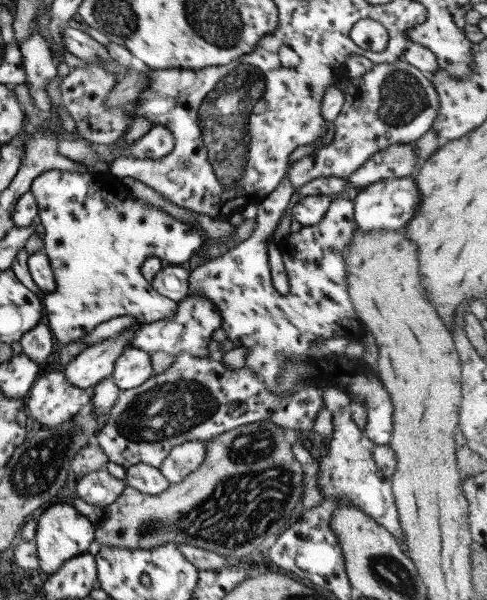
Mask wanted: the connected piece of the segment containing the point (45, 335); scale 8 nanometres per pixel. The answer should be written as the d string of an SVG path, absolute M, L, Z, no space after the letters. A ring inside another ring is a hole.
M41 322L37 326L33 326L31 330L27 330L18 341L23 354L29 361L35 362L37 365L44 362L57 345L48 326Z

